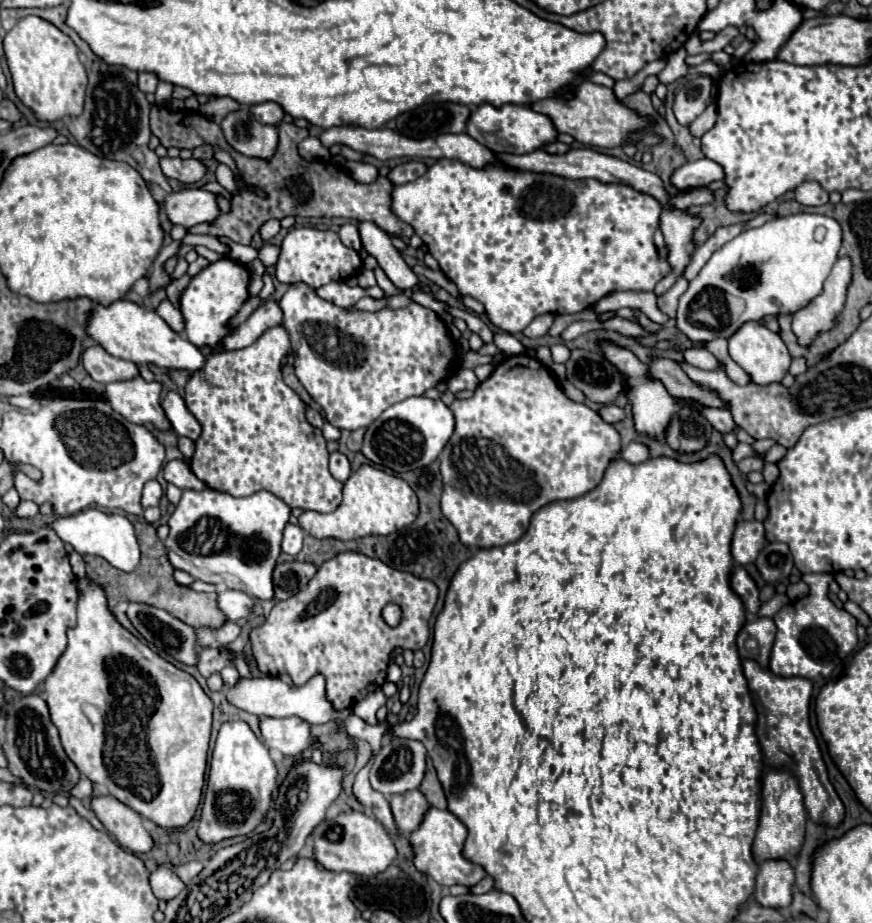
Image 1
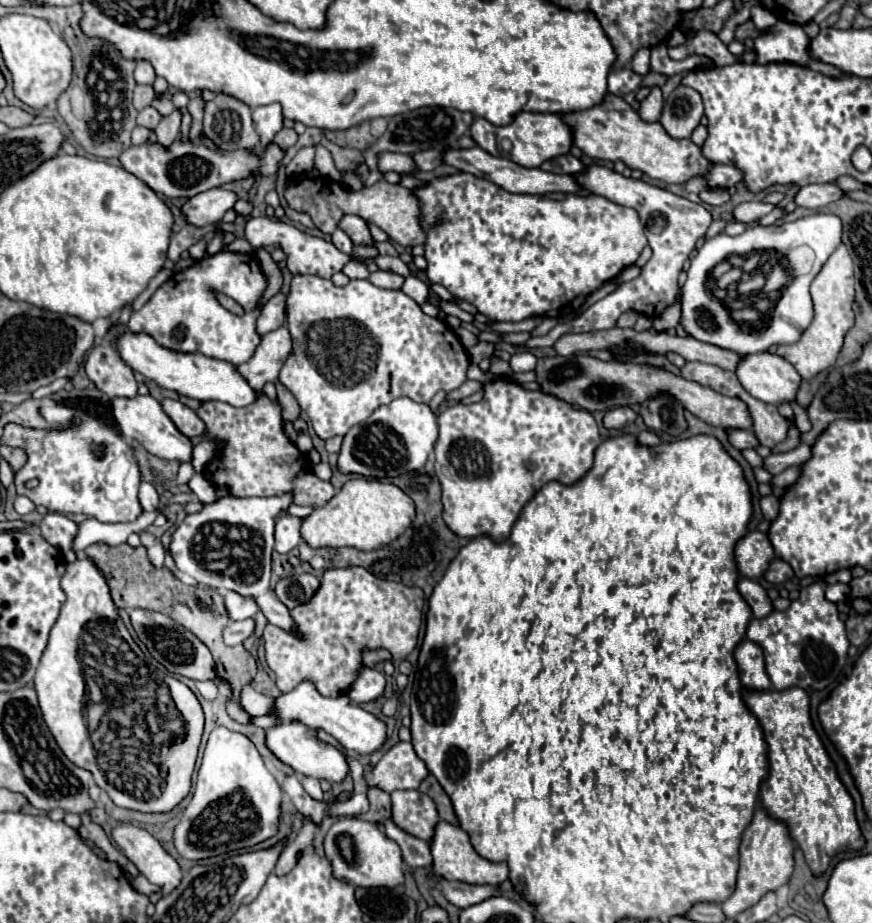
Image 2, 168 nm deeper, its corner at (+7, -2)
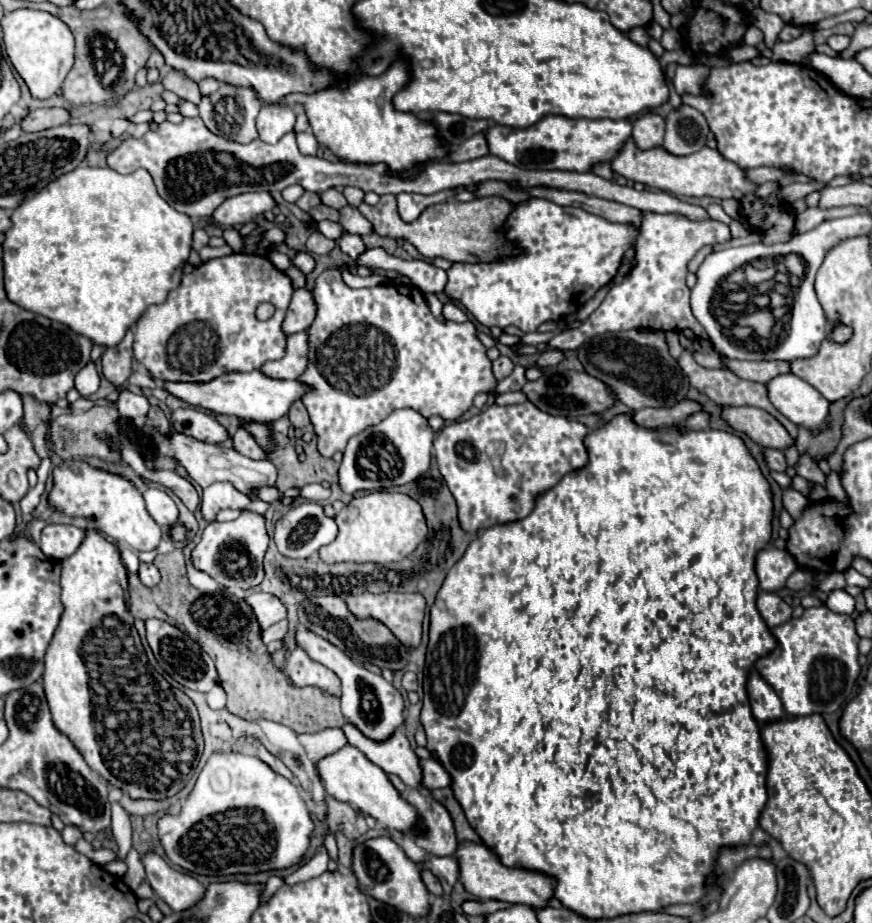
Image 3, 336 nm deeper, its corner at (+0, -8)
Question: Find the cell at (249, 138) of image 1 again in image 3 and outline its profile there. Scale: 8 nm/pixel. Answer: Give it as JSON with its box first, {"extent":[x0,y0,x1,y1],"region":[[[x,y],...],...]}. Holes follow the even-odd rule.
{"extent":[198,83,262,145],"region":[[[222,83],[220,89],[214,95],[202,97],[202,101],[198,105],[198,111],[200,111],[200,119],[204,121],[204,125],[212,133],[246,145],[246,143],[252,143],[258,137],[256,117],[260,113],[260,107],[262,107],[262,103],[256,101],[256,95],[252,93],[252,89],[236,89],[232,85],[224,85]]]}

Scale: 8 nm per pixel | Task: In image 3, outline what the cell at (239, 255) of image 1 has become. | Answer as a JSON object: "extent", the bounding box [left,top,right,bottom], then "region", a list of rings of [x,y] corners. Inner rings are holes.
{"extent":[212,193,274,227],"region":[[[240,193],[236,197],[228,197],[222,205],[216,207],[212,219],[224,227],[250,223],[256,215],[266,213],[274,207],[274,199],[270,193]]]}

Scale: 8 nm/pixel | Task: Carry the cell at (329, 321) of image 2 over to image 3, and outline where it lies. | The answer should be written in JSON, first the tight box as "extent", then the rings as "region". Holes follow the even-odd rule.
{"extent":[298,269,496,457],"region":[[[328,269],[324,271],[318,279],[316,279],[316,285],[312,289],[312,297],[316,301],[316,317],[314,317],[314,323],[310,325],[308,329],[308,367],[306,371],[298,377],[300,383],[308,385],[310,389],[302,395],[302,403],[306,405],[308,409],[308,415],[310,415],[310,421],[314,425],[314,431],[316,431],[316,437],[318,437],[318,451],[324,455],[324,457],[332,457],[336,451],[344,451],[346,443],[350,437],[362,433],[364,429],[380,423],[382,419],[386,419],[392,411],[396,409],[402,409],[402,407],[412,407],[416,409],[418,413],[422,413],[426,419],[432,417],[432,415],[440,415],[444,419],[458,419],[466,409],[472,407],[472,399],[476,393],[480,391],[490,391],[496,383],[494,375],[492,375],[492,363],[490,359],[486,357],[486,347],[476,339],[474,335],[474,325],[470,321],[466,323],[454,323],[454,321],[448,321],[448,323],[440,323],[432,313],[430,313],[430,307],[422,295],[420,289],[412,287],[412,285],[376,285],[376,287],[368,287],[368,289],[350,289],[342,277],[340,277],[340,271],[338,269]]]}

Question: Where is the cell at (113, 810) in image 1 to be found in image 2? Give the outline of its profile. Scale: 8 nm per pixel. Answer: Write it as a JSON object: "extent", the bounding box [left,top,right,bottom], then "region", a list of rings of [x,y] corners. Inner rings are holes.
{"extent":[113,825,183,895],"region":[[[121,825],[113,829],[113,839],[125,857],[131,859],[153,885],[161,887],[163,895],[169,895],[169,891],[181,883],[183,871],[179,863],[145,829]]]}

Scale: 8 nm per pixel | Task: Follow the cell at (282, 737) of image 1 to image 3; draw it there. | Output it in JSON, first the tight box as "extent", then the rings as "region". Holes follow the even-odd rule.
{"extent":[316,745,418,831],"region":[[[346,745],[342,749],[338,749],[336,753],[318,759],[316,771],[318,771],[328,795],[336,797],[338,801],[352,803],[352,807],[382,821],[390,831],[412,831],[414,829],[414,825],[418,821],[418,813],[414,811],[414,807],[408,805],[398,795],[398,791],[388,781],[388,775],[378,765],[368,761],[366,755],[362,751],[358,751],[356,747]]]}

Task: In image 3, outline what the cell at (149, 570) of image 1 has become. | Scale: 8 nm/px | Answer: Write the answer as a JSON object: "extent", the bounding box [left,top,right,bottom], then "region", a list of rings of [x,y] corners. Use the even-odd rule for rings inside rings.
{"extent":[128,549,344,733],"region":[[[180,549],[168,555],[156,555],[154,565],[160,569],[162,581],[156,587],[142,585],[140,577],[128,573],[128,609],[138,619],[162,619],[174,623],[180,631],[188,633],[200,647],[214,659],[220,685],[228,695],[226,709],[246,721],[270,719],[282,723],[296,733],[318,733],[328,727],[342,727],[344,717],[340,711],[340,699],[320,693],[320,689],[294,691],[286,675],[270,661],[266,645],[260,641],[260,627],[252,617],[244,599],[218,591],[202,593],[190,585],[186,577],[184,557]]]}

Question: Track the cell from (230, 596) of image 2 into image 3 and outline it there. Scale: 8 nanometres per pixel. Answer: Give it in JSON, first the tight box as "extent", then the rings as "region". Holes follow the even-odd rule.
{"extent":[246,593,286,629],"region":[[[250,593],[246,597],[246,603],[250,605],[250,609],[252,609],[252,613],[258,619],[262,629],[266,629],[266,627],[270,627],[286,617],[286,607],[274,595]]]}

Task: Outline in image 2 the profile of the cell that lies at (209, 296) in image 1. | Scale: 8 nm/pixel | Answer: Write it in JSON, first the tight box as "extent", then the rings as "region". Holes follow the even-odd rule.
{"extent":[127,251,267,365],"region":[[[219,251],[211,257],[199,259],[197,263],[193,263],[187,269],[181,269],[181,271],[173,273],[173,277],[167,279],[149,297],[149,301],[137,313],[131,315],[131,319],[127,323],[127,329],[131,333],[147,331],[147,335],[151,335],[161,347],[177,351],[177,353],[201,353],[205,357],[213,357],[213,359],[229,361],[233,365],[241,365],[241,363],[245,363],[253,357],[253,351],[257,349],[257,343],[261,341],[261,337],[257,335],[257,329],[255,329],[255,319],[257,319],[257,303],[259,303],[265,289],[267,289],[267,279],[261,271],[261,265],[259,265],[259,259],[257,259],[255,253]],[[217,293],[223,293],[223,295],[235,299],[245,309],[245,313],[241,317],[229,313],[217,301],[217,297],[215,297]]]}

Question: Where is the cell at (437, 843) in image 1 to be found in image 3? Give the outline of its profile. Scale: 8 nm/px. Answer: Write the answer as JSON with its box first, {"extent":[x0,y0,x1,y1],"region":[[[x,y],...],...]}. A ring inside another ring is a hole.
{"extent":[454,841,554,907],"region":[[[472,841],[458,843],[454,857],[460,869],[460,883],[476,899],[498,899],[498,901],[510,901],[510,903],[522,903],[528,907],[544,907],[546,899],[552,897],[554,879],[536,871],[504,867],[498,861],[498,857],[480,843],[472,843]]]}

